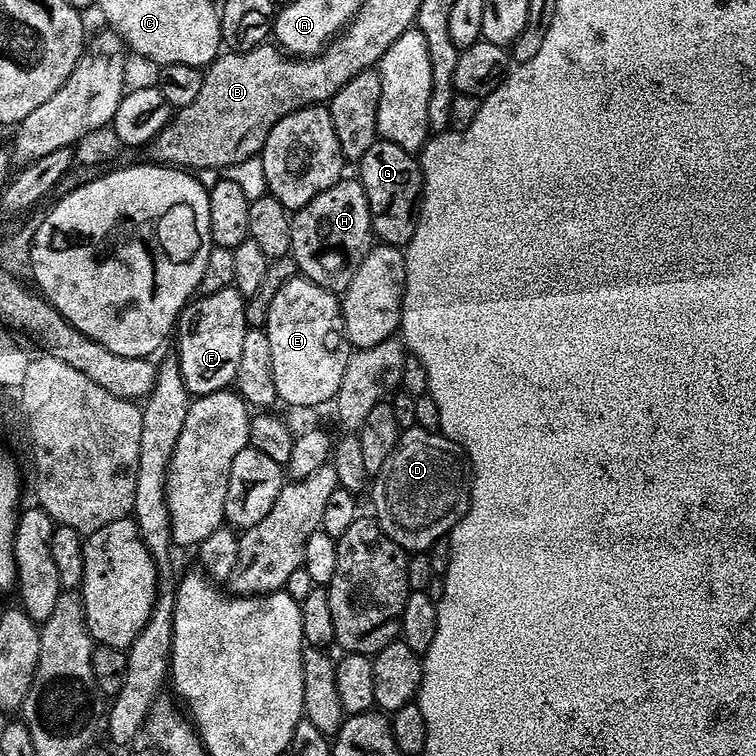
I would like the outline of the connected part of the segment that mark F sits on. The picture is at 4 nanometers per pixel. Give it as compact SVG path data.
M233 286L218 290L218 294L193 299L180 313L174 329L174 355L180 362L184 384L193 397L227 389L235 381L238 358L242 358L242 338L246 338L249 330L245 303L245 297Z

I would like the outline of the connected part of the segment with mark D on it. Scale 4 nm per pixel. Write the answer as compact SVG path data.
M419 427L401 431L396 449L371 477L370 492L371 488L371 511L381 530L409 554L428 552L466 514L472 496L468 455L439 431L427 432Z

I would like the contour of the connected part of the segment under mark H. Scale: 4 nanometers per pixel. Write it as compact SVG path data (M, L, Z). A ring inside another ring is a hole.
M341 178L330 190L322 190L309 204L295 209L290 219L292 250L299 275L337 294L343 293L354 270L374 247L372 215L359 179Z

